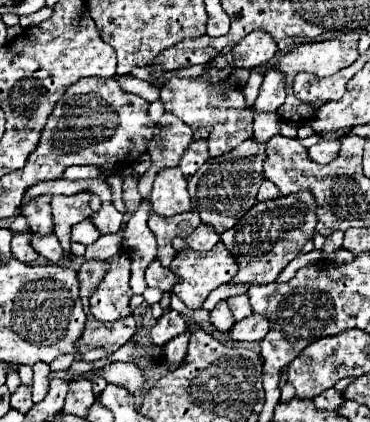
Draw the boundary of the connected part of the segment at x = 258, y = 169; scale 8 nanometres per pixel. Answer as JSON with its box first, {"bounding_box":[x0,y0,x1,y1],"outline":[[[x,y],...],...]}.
{"bounding_box":[188,139,264,233],"outline":[[[254,139],[244,141],[234,151],[224,157],[208,159],[196,175],[188,179],[188,193],[192,197],[192,207],[200,211],[202,223],[210,225],[216,233],[224,233],[232,229],[242,215],[256,203],[256,193],[262,179],[264,165],[264,143],[256,143]]]}

